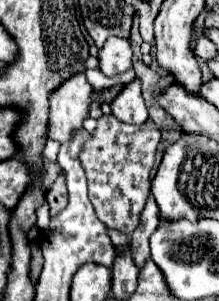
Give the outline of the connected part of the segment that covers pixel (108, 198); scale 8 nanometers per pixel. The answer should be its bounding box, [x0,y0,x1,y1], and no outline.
[80,113,160,233]

